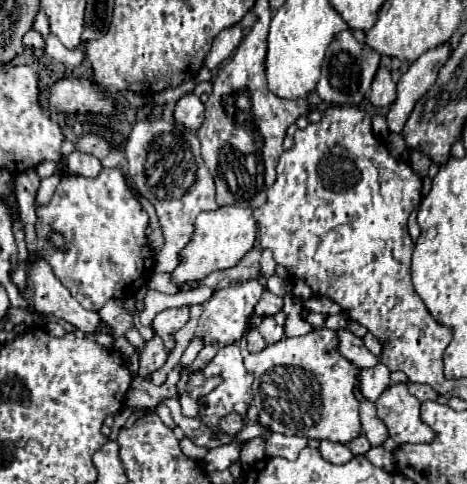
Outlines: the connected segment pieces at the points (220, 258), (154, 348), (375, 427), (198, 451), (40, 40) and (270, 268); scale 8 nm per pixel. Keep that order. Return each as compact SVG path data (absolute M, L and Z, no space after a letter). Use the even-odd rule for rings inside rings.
M223 206L215 212L199 214L199 218L195 220L195 234L191 236L191 242L187 242L187 246L179 252L179 264L171 272L171 282L181 292L193 290L187 282L197 282L215 270L237 266L239 260L253 248L255 236L257 236L257 224L251 208Z
M155 336L155 338L153 338L151 342L147 342L145 348L139 350L139 352L141 352L139 376L145 378L145 380L149 380L151 374L153 374L155 370L159 370L159 368L165 364L165 360L167 360L167 352L165 352L163 340L161 340L159 336Z
M355 388L355 398L359 400L359 414L361 414L361 424L363 424L363 432L367 440L371 442L371 446L381 446L383 440L387 438L387 428L377 418L375 404L367 402L367 398L363 398L359 388Z
M183 438L183 440L179 442L179 445L181 450L183 450L183 454L185 454L187 458L191 458L191 460L203 460L205 454L207 454L207 448L193 444L189 438Z
M29 30L25 34L23 42L25 42L27 48L45 48L45 38L39 32L35 32L35 30Z
M263 250L263 258L261 258L261 272L269 278L269 276L275 274L275 266L277 266L277 262L273 260L271 250Z

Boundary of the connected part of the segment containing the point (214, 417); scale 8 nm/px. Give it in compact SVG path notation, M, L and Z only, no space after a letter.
M231 344L231 346L223 346L217 356L207 364L205 368L205 374L207 376L221 376L223 378L223 384L217 386L211 394L207 394L203 398L203 404L205 408L201 410L199 414L199 420L209 426L211 430L219 430L219 420L231 412L237 412L245 418L247 414L247 408L249 408L249 402L251 402L251 384L253 384L253 376L245 370L243 366L243 356L241 356L241 350L237 344Z

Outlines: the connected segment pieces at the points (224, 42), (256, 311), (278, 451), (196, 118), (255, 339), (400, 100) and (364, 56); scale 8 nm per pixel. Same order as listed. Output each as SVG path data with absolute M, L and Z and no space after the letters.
M237 26L223 30L223 32L215 38L215 42L213 42L213 46L211 46L211 52L207 54L207 60L205 60L205 66L207 66L209 70L215 70L225 58L231 56L231 52L235 50L235 38L237 38Z
M265 290L263 296L261 296L261 300L255 304L251 318L257 318L257 316L273 316L273 314L281 312L281 308L283 308L283 298L279 298L279 296L271 294L269 290Z
M271 434L267 438L267 456L283 456L287 460L295 460L297 454L307 446L307 438L303 436L285 436L285 434Z
M195 94L183 96L175 106L175 122L183 124L189 130L197 130L203 124L205 118L205 106Z
M251 328L251 330L247 332L247 350L249 350L249 352L261 352L265 346L267 346L267 344L265 344L265 340L261 338L261 334L257 332L257 328Z
M437 46L427 50L419 60L415 60L409 70L401 76L397 84L397 100L387 114L387 126L391 132L401 132L415 102L433 86L439 68L447 62L449 46Z
M351 30L339 32L331 46L327 48L325 60L323 60L323 70L321 70L321 80L317 84L317 94L327 102L327 104L337 104L337 106L359 106L371 88L373 76L379 68L379 54L371 50L367 44L359 44Z

